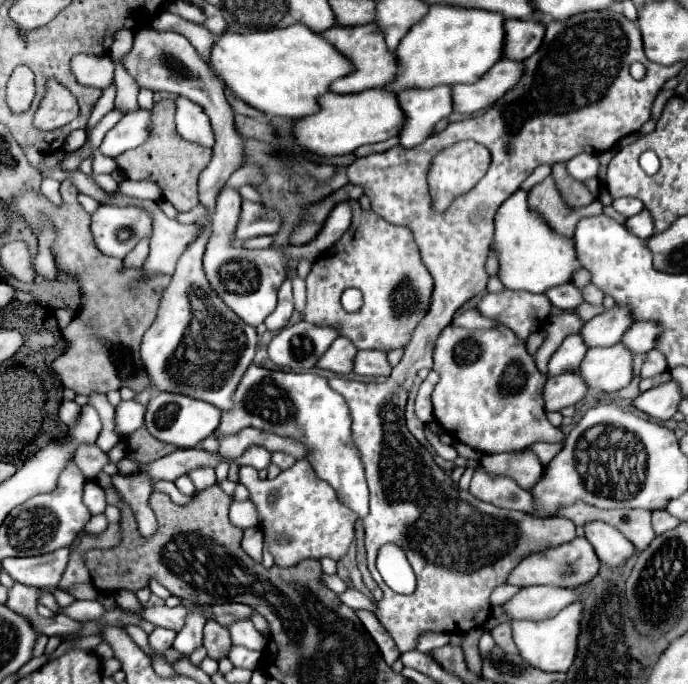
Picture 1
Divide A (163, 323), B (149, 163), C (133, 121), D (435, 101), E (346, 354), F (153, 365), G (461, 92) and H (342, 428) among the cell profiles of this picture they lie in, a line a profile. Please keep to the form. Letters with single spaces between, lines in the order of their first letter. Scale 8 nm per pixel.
A F
B
C
D
E
G
H

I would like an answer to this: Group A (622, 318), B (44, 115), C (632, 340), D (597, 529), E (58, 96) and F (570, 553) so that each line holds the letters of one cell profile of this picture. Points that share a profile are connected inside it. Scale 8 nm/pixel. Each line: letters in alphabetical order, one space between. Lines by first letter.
A
B E
C
D
F

